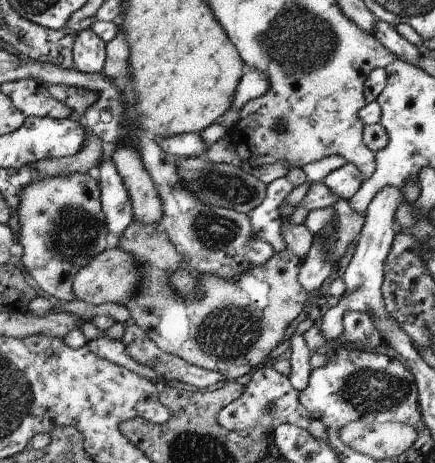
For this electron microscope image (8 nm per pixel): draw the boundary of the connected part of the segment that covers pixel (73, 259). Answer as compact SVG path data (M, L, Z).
M71 173L71 175L59 175L59 177L46 177L37 179L23 187L21 191L18 217L19 217L19 242L23 247L21 260L28 274L37 281L37 285L55 297L60 302L73 301L73 283L75 275L89 265L92 259L101 255L107 249L107 223L103 213L100 199L100 185L89 173Z

